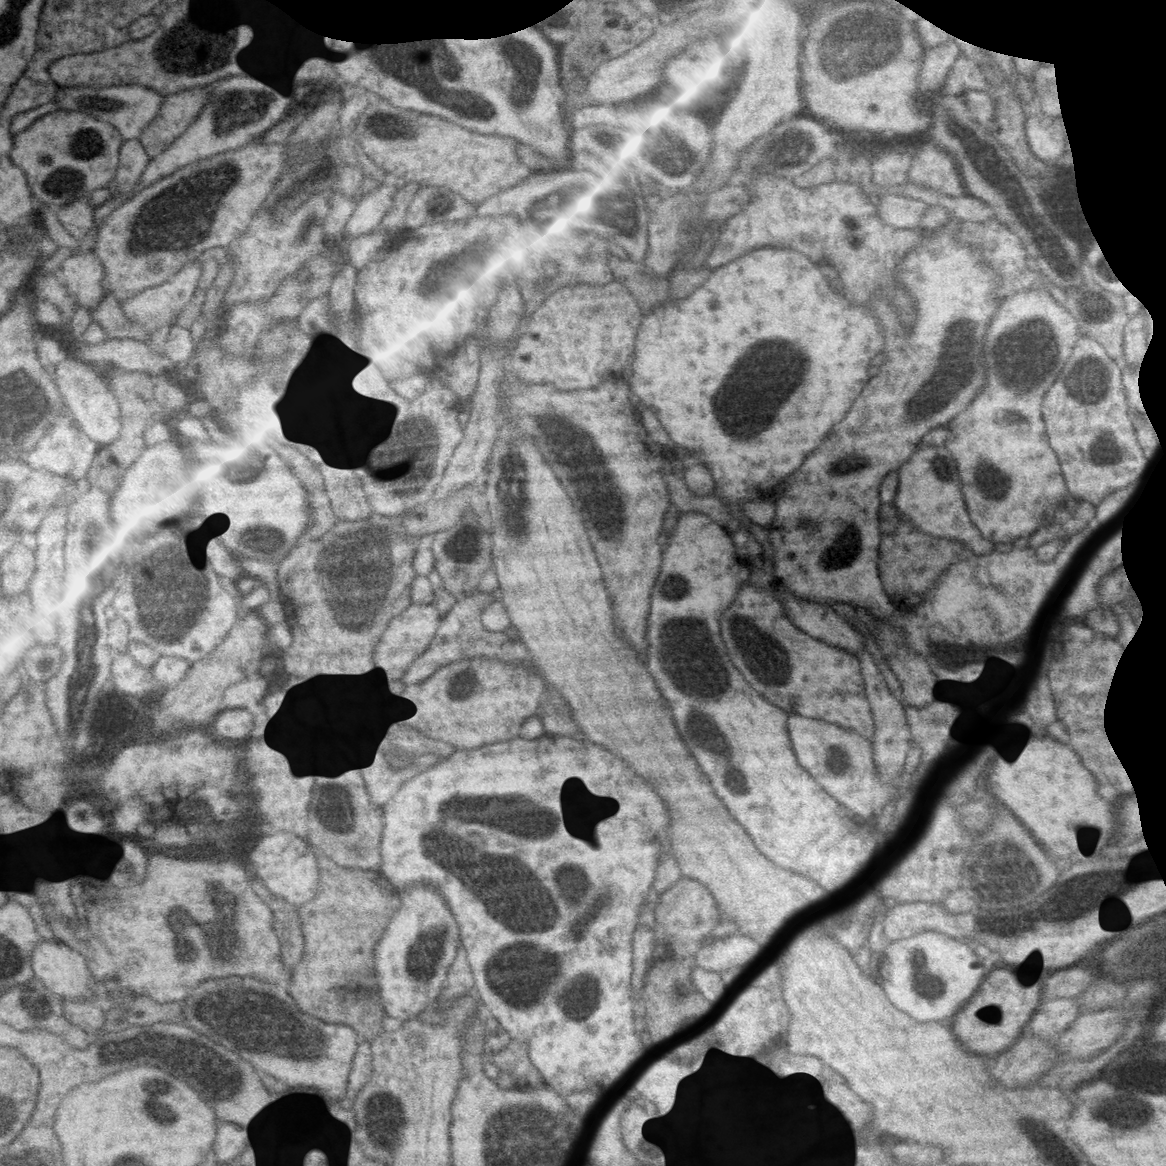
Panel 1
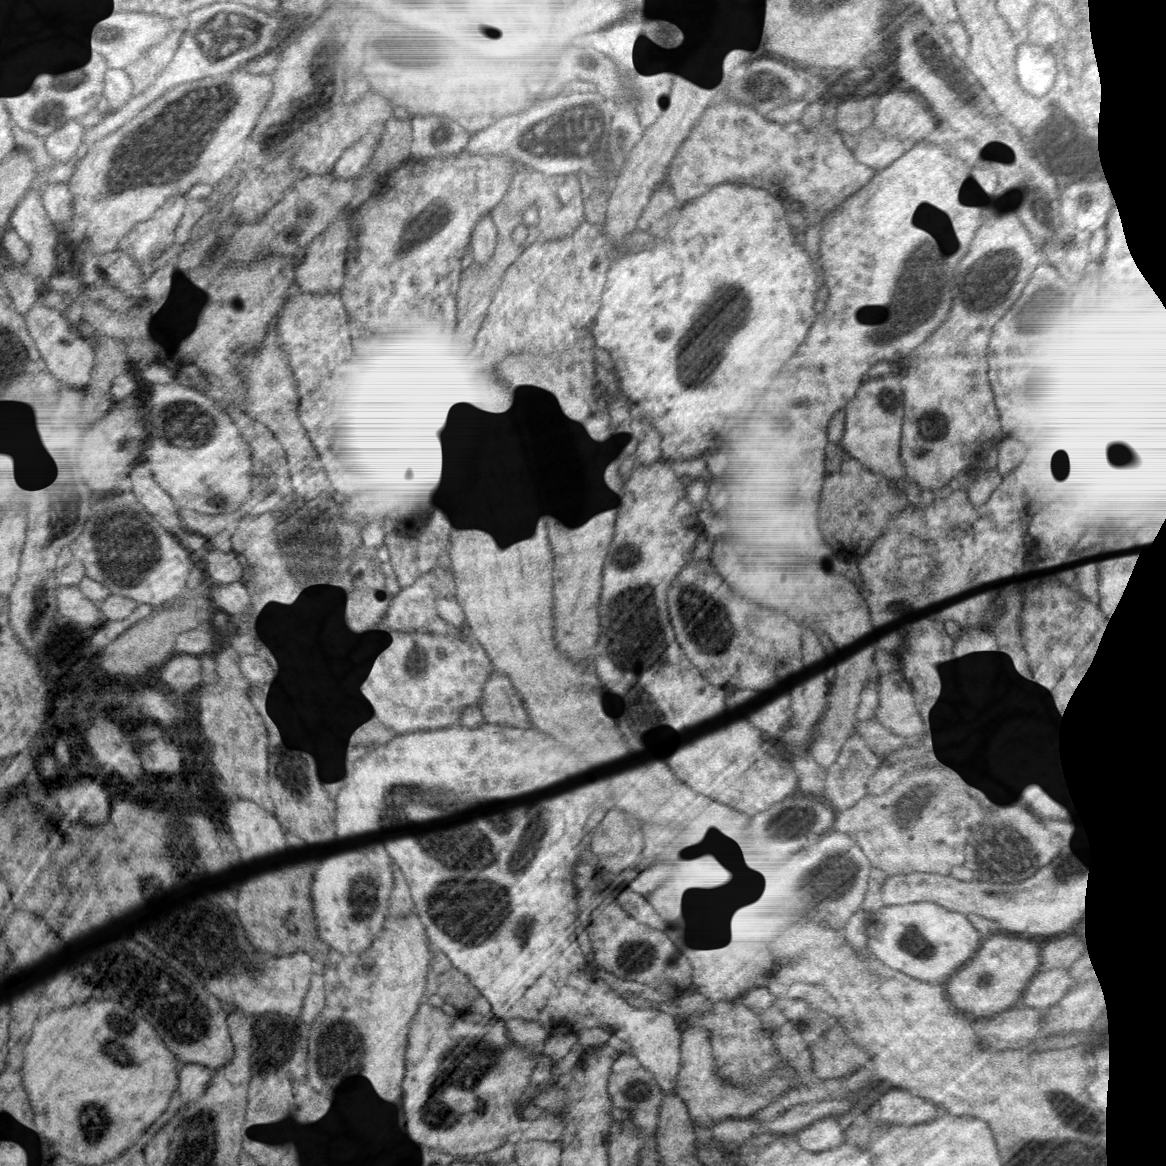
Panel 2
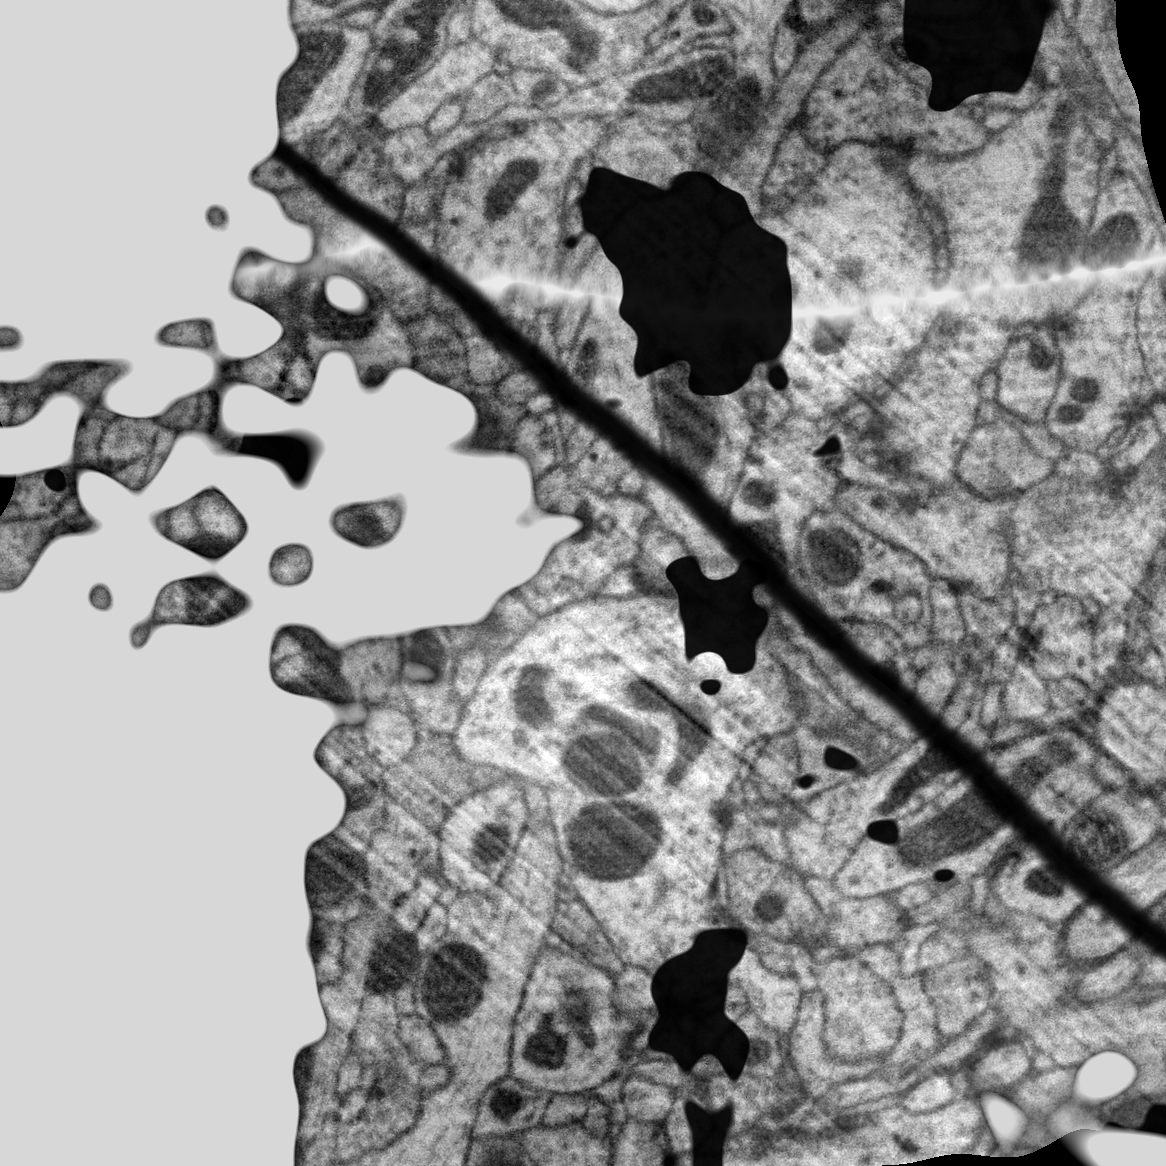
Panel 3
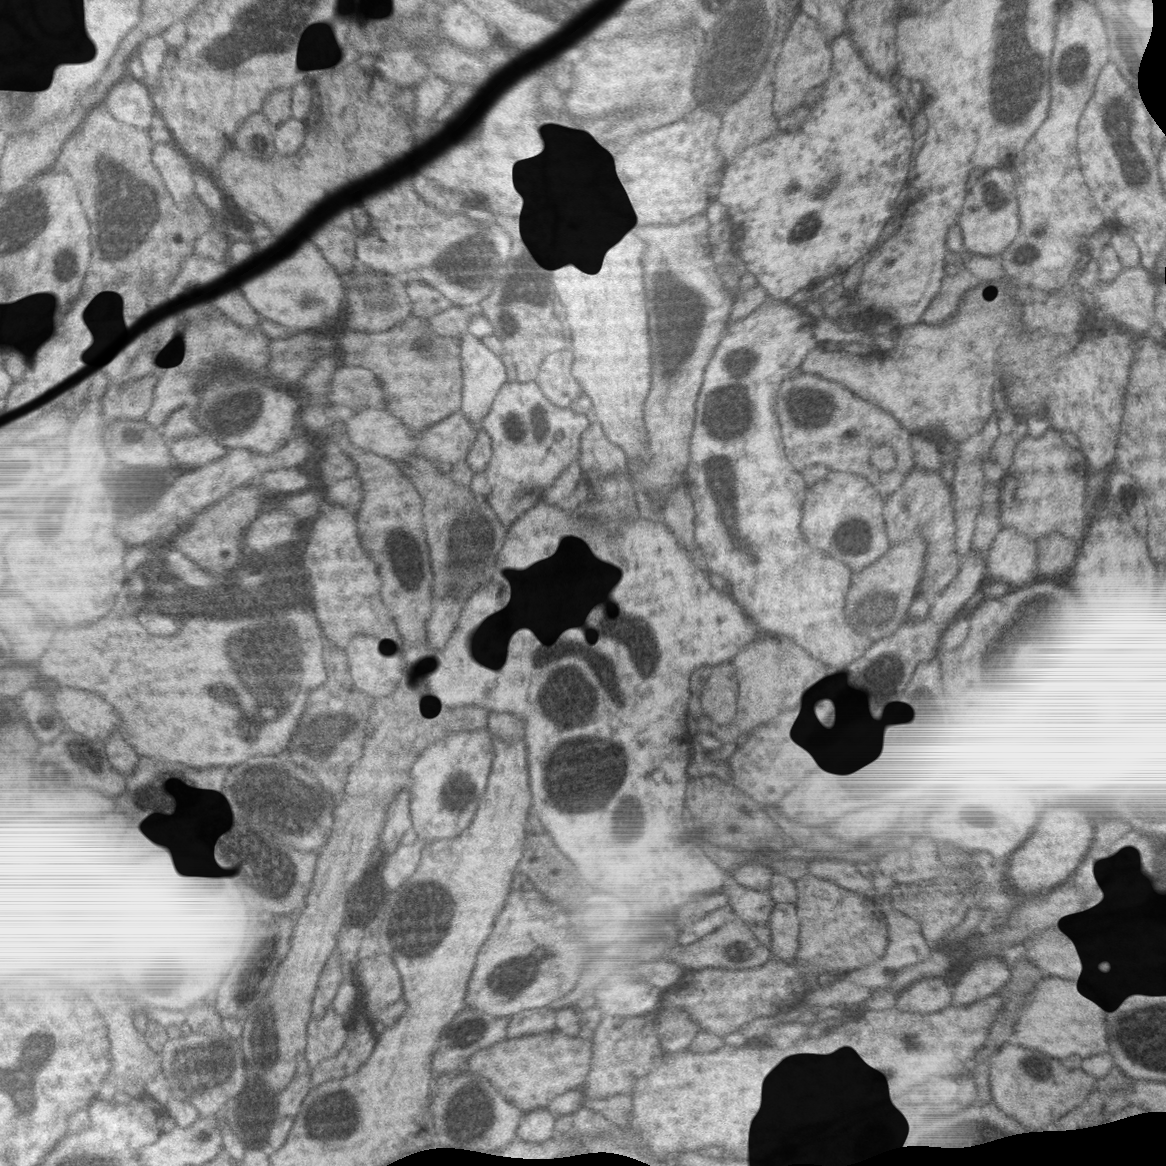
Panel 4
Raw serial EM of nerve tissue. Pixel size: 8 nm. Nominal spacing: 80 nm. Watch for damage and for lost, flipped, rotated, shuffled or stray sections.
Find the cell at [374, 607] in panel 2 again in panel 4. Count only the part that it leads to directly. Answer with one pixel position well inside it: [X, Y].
[447, 442]

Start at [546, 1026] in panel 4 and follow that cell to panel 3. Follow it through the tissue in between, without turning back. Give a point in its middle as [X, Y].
[564, 1110]

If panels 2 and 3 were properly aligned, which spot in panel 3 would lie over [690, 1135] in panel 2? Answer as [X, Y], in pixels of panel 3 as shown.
[802, 1094]

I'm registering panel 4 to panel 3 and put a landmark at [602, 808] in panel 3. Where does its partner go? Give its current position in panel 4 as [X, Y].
[568, 744]

